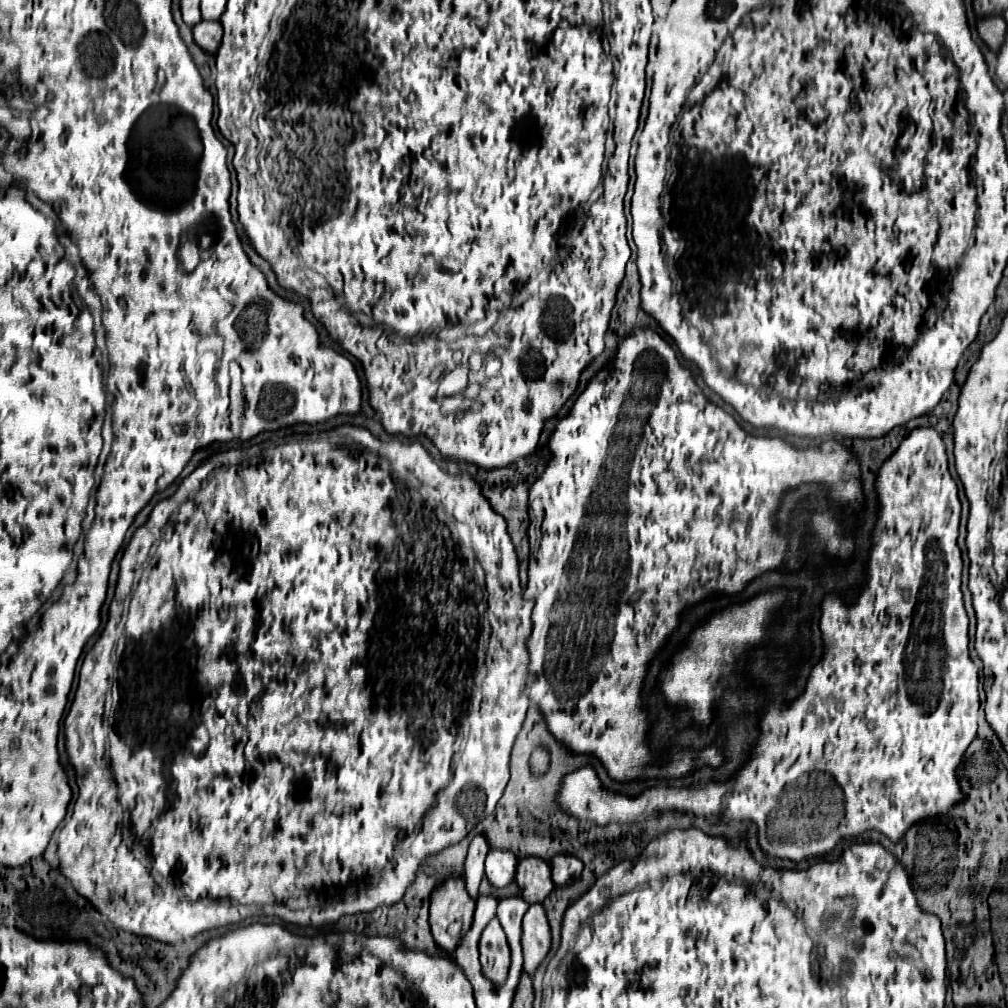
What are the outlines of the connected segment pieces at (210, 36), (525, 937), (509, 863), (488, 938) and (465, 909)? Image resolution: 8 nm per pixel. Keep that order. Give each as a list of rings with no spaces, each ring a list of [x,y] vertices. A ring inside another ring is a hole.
[[[201,21],[193,27],[193,35],[195,35],[195,43],[205,51],[205,53],[215,53],[219,49],[221,37],[223,37],[223,29],[219,21]]]
[[[535,903],[529,907],[529,911],[523,917],[523,935],[521,935],[521,947],[523,947],[523,969],[525,973],[533,975],[537,965],[543,961],[543,957],[549,953],[551,945],[551,931],[547,923],[547,915],[541,903]]]
[[[489,849],[485,859],[485,875],[493,887],[505,887],[513,881],[517,857],[511,851]]]
[[[491,919],[483,929],[479,953],[485,977],[489,977],[489,981],[493,981],[495,985],[505,981],[505,973],[509,971],[509,945],[497,919]]]
[[[451,877],[445,879],[439,887],[431,893],[431,907],[429,907],[429,925],[431,935],[435,943],[447,951],[453,953],[459,939],[453,939],[447,933],[447,925],[453,921],[461,921],[461,935],[465,935],[473,923],[475,913],[475,899],[465,889],[463,877]]]

